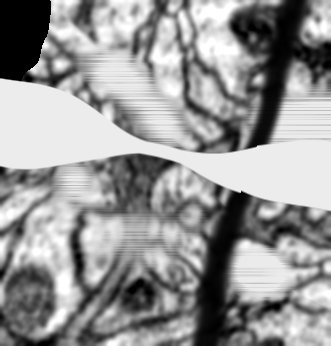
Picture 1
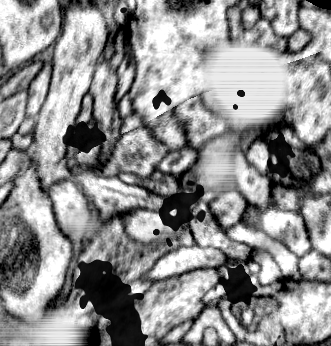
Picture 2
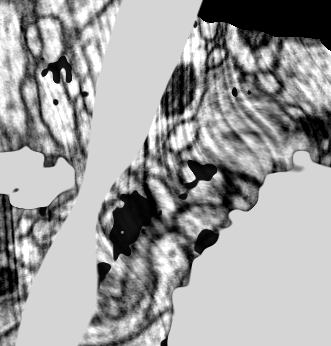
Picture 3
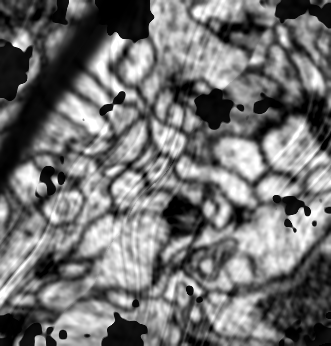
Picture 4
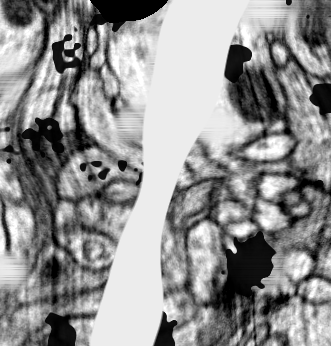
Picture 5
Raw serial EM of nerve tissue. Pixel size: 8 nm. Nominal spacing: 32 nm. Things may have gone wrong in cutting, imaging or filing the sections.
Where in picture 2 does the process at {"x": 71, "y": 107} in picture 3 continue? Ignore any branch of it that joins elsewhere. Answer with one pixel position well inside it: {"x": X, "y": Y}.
{"x": 103, "y": 86}

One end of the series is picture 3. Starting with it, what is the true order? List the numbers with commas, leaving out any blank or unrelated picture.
3, 1, 5, 4, 2

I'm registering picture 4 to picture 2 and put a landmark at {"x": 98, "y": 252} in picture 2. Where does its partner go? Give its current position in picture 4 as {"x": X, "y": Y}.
{"x": 26, "y": 244}

